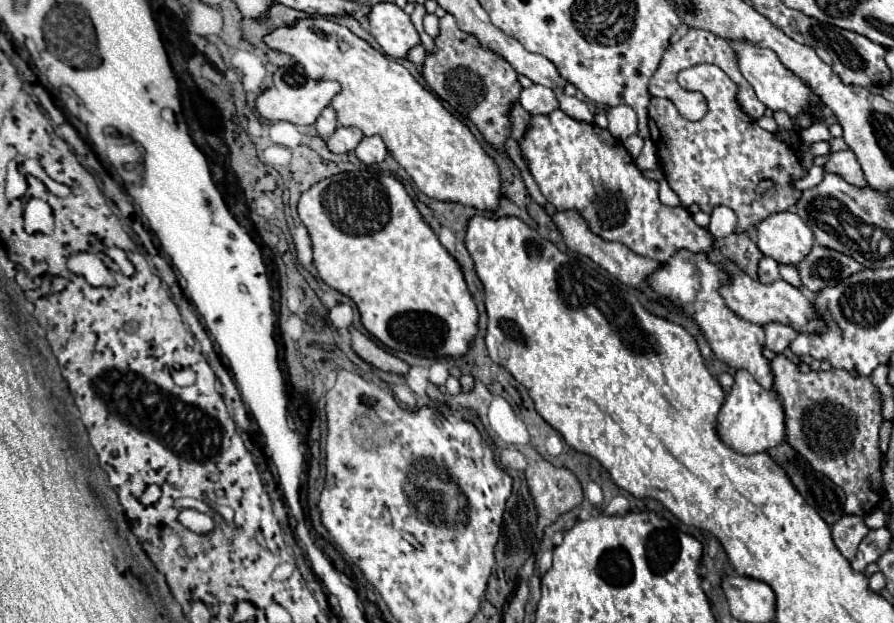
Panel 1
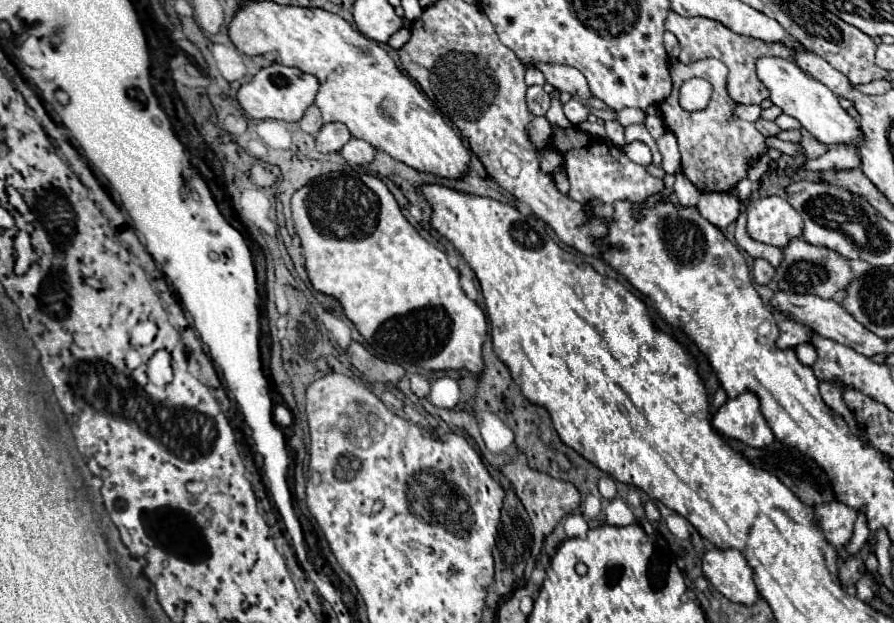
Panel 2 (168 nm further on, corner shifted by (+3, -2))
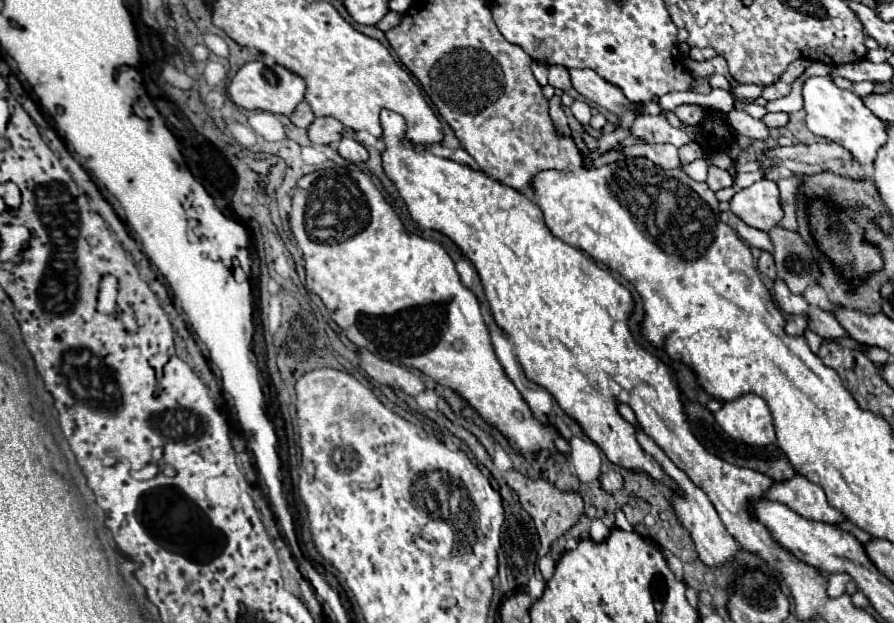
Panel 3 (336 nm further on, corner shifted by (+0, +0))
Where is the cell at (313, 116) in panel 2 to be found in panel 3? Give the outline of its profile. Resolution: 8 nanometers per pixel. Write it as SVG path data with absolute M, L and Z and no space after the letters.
M303 101L303 103L299 103L299 105L297 105L295 113L293 113L293 115L289 115L289 119L291 119L297 127L307 129L307 127L309 127L309 123L313 123L315 115L313 115L313 111L311 111L309 103L305 103L305 101Z

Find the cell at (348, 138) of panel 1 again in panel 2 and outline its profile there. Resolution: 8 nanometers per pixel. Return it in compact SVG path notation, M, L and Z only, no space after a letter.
M324 123L316 135L316 149L320 153L340 151L346 141L350 141L350 131L342 123Z

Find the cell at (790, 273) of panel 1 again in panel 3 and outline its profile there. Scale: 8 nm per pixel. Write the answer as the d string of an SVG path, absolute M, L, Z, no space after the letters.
M737 223L737 233L749 247L757 247L757 249L763 249L763 251L769 251L769 253L773 251L773 243L763 231L757 231L757 229L753 229L745 223Z

